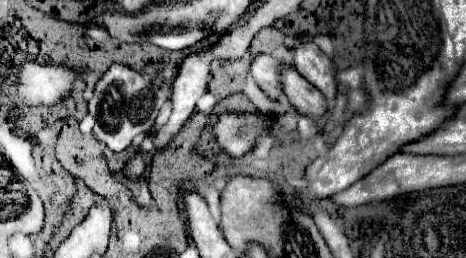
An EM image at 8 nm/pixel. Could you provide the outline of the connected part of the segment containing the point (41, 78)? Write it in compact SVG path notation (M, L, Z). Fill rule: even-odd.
M26 62L18 66L18 82L20 82L20 96L24 98L26 106L38 104L54 104L58 98L64 98L74 80L74 70L54 64L34 64Z

